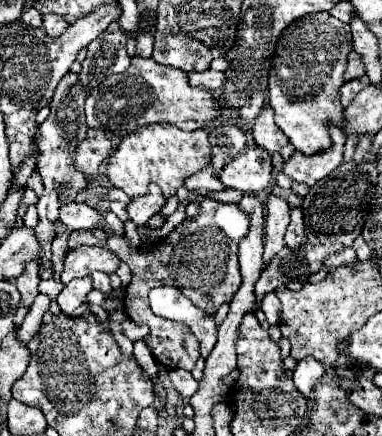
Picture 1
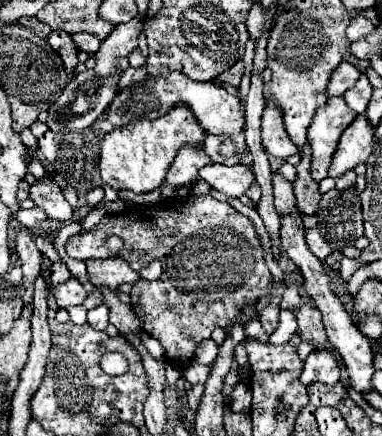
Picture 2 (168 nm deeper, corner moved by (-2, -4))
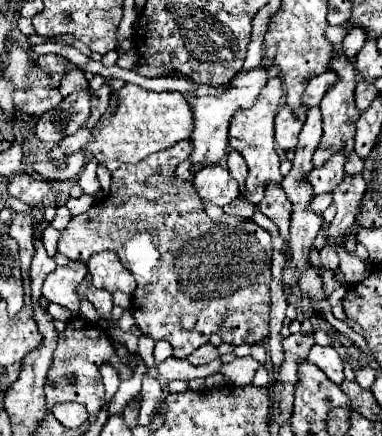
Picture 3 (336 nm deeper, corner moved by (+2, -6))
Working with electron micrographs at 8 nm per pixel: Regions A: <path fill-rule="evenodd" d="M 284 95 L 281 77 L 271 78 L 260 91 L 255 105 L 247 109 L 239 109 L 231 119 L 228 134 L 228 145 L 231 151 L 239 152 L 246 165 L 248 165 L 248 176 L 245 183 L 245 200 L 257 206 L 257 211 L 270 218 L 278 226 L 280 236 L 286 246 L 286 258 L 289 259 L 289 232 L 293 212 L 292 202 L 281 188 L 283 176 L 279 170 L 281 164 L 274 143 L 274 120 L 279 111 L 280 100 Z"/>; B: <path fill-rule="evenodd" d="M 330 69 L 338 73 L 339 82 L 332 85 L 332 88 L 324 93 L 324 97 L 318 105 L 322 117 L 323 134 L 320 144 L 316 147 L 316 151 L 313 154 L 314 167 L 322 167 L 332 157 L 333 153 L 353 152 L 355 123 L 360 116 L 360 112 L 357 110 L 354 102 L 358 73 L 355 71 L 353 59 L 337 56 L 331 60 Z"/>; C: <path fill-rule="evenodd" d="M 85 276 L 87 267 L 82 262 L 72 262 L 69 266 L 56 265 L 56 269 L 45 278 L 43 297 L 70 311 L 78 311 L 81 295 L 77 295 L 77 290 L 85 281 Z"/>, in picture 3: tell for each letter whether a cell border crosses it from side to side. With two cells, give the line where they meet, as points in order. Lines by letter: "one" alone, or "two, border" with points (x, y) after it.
A: two, border (280, 186), (271, 183), (265, 189), (265, 193), (257, 205)
B: one
C: one

